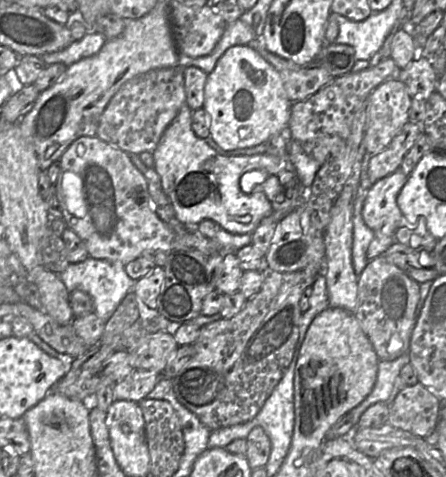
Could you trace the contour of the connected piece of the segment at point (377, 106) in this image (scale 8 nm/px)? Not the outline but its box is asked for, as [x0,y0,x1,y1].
[365,79,413,155]

